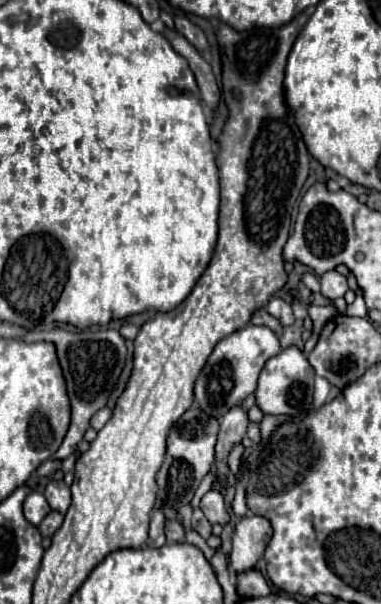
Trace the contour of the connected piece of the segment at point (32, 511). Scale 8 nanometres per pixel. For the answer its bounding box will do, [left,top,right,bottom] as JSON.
[24,491,50,525]

